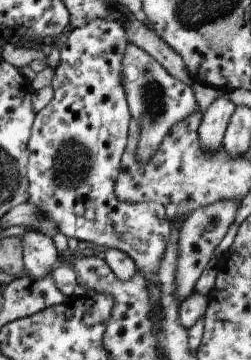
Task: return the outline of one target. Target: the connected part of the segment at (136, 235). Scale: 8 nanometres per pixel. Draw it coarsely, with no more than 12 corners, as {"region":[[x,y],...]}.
{"region":[[125,30],[60,45],[27,140],[27,203],[123,251],[161,321],[160,203],[114,195],[130,113]]}

